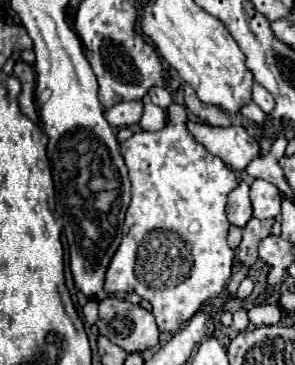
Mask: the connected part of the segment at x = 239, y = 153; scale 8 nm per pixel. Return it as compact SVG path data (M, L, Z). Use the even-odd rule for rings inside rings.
M187 124L189 132L201 142L213 156L219 156L227 166L243 172L247 164L259 158L259 142L251 138L243 126L213 128L207 124Z

